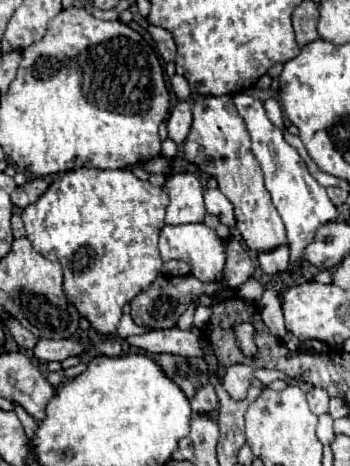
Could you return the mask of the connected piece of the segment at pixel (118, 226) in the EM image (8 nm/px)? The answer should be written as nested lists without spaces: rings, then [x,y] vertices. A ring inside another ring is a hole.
[[[79,168],[55,180],[37,202],[23,208],[21,218],[27,238],[41,256],[61,264],[65,296],[79,310],[79,314],[89,320],[95,332],[115,336],[123,306],[131,302],[141,290],[147,290],[161,272],[163,260],[157,250],[157,238],[165,226],[167,204],[167,194],[159,186],[151,186],[149,182],[135,178],[127,168]]]

